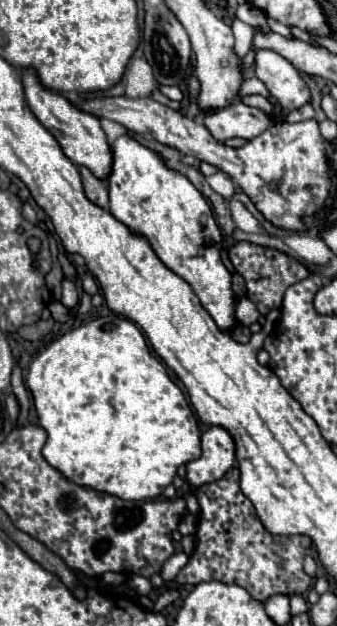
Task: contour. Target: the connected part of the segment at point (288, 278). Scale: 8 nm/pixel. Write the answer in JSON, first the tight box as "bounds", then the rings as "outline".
{"bounds":[229,242,309,316],"outline":[[[235,242],[233,246],[229,246],[229,258],[231,258],[235,270],[247,282],[247,298],[257,306],[257,310],[263,316],[273,308],[281,308],[283,294],[291,284],[309,278],[309,270],[303,262],[299,262],[299,260],[295,260],[275,248],[257,246],[251,242]]]}

